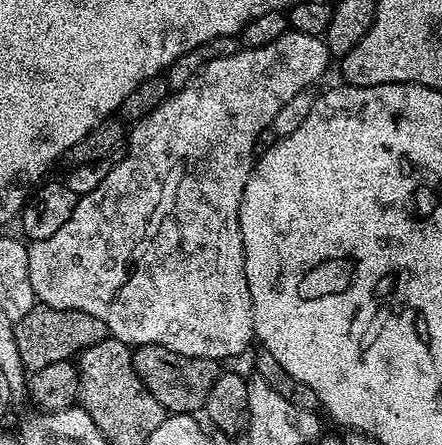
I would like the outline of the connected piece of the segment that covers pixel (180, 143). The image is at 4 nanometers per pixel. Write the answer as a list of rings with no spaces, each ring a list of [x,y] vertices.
[[[286,30],[282,36],[275,38],[267,46],[258,48],[242,47],[235,54],[220,56],[214,60],[205,61],[205,67],[200,69],[190,79],[184,88],[174,91],[161,103],[147,118],[136,121],[127,136],[127,149],[129,156],[114,163],[111,174],[95,186],[86,196],[80,197],[67,222],[51,234],[51,238],[34,240],[28,245],[29,273],[34,297],[40,303],[52,308],[63,310],[79,310],[99,318],[109,328],[109,336],[114,341],[130,346],[154,344],[163,346],[167,350],[175,350],[175,354],[187,354],[195,358],[203,358],[214,362],[222,362],[228,356],[237,356],[254,343],[253,335],[253,307],[251,306],[251,290],[247,286],[245,273],[245,255],[243,254],[243,238],[239,226],[239,206],[243,198],[243,190],[247,186],[247,178],[253,173],[255,163],[255,142],[265,128],[273,126],[275,114],[291,102],[300,92],[312,89],[313,83],[325,72],[325,67],[331,63],[329,47],[324,39],[311,34],[299,34]]]

